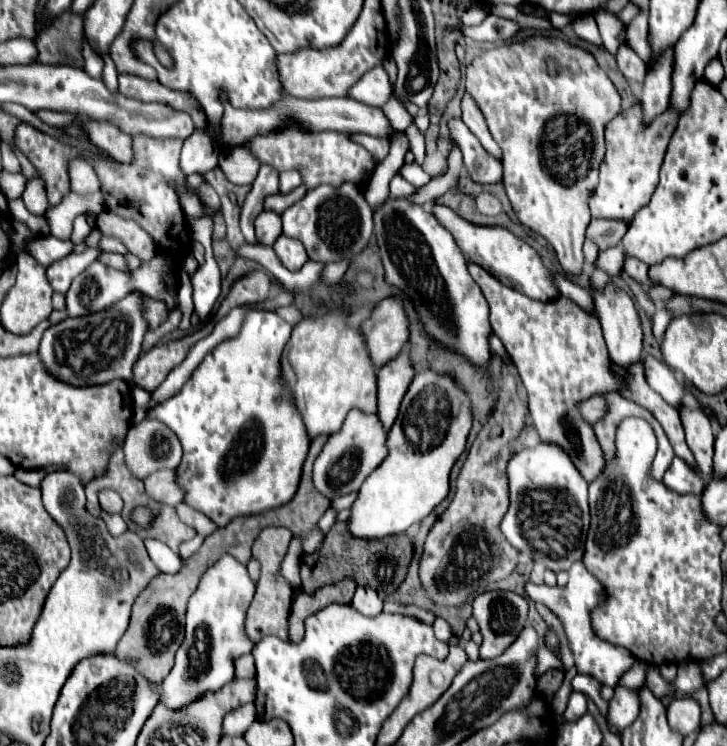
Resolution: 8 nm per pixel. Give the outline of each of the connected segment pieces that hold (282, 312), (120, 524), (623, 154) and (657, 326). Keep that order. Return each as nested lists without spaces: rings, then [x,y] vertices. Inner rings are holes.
[[[280,306],[276,310],[276,314],[280,316],[280,318],[284,318],[288,324],[294,324],[294,322],[298,322],[302,316],[300,316],[300,310],[296,308],[296,306]]]
[[[101,509],[100,516],[106,522],[107,528],[113,536],[119,536],[121,535],[121,532],[125,532],[127,530],[127,525],[121,515],[109,515]]]
[[[640,102],[630,110],[622,110],[618,118],[606,126],[606,154],[598,172],[598,186],[590,194],[590,214],[592,218],[611,218],[630,222],[634,214],[650,202],[656,186],[658,172],[664,162],[666,146],[676,130],[678,112],[668,108],[656,120],[648,122],[644,118]]]
[[[660,308],[660,310],[654,314],[654,320],[652,320],[654,334],[656,334],[656,336],[664,334],[664,330],[666,330],[666,326],[668,326],[670,320],[672,320],[672,314],[670,314],[666,308]]]

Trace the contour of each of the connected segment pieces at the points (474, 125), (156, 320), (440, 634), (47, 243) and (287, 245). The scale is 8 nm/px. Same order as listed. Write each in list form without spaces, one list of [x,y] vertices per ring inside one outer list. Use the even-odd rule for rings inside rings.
[[[464,94],[464,100],[462,100],[462,120],[464,120],[464,124],[470,128],[470,132],[476,134],[476,138],[478,138],[480,144],[482,144],[482,148],[486,148],[486,152],[490,152],[490,156],[502,158],[502,150],[500,150],[500,146],[494,142],[494,138],[490,136],[488,126],[486,126],[486,122],[484,122],[484,116],[482,116],[482,112],[478,110],[476,102],[470,98],[470,94]]]
[[[146,298],[144,300],[144,314],[146,314],[146,320],[148,320],[150,328],[156,328],[156,326],[160,326],[168,318],[168,308],[160,300]]]
[[[436,618],[436,622],[434,622],[434,632],[436,632],[436,638],[442,640],[442,642],[448,642],[448,640],[454,636],[450,624],[448,624],[444,618]]]
[[[48,236],[48,238],[38,238],[34,242],[28,242],[26,250],[38,262],[42,262],[42,266],[50,266],[52,262],[68,256],[74,250],[74,242],[72,240],[60,240],[60,238]]]
[[[278,236],[274,246],[272,246],[278,254],[278,258],[282,260],[282,264],[288,268],[288,270],[298,270],[306,260],[308,260],[308,254],[302,246],[302,242],[294,240],[294,238],[288,238],[288,236]]]

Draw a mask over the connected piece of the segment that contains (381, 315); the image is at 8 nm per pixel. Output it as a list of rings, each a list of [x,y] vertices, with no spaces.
[[[398,296],[382,300],[372,316],[362,322],[362,332],[368,342],[370,358],[374,366],[384,366],[402,350],[410,336],[410,322],[404,310],[404,302]]]

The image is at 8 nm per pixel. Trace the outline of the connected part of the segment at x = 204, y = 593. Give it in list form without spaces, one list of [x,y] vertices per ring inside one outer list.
[[[224,554],[202,574],[196,592],[188,600],[186,638],[178,650],[178,660],[168,678],[160,684],[162,704],[176,710],[198,700],[206,690],[216,692],[234,680],[234,660],[238,654],[250,654],[254,648],[254,642],[250,642],[244,632],[244,618],[254,592],[256,584],[248,576],[246,566],[230,554]]]

